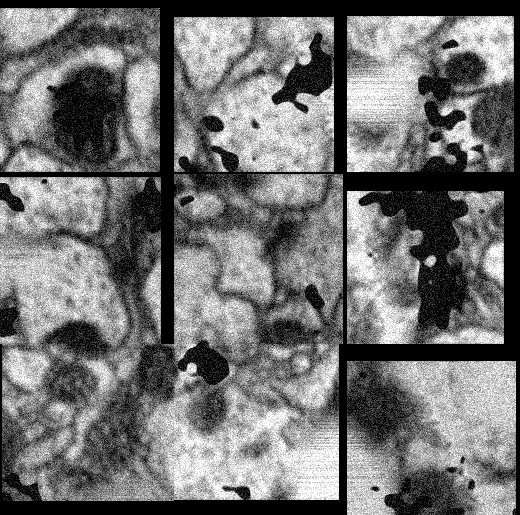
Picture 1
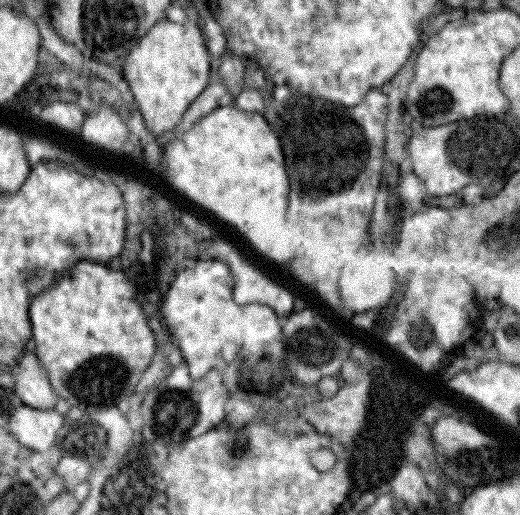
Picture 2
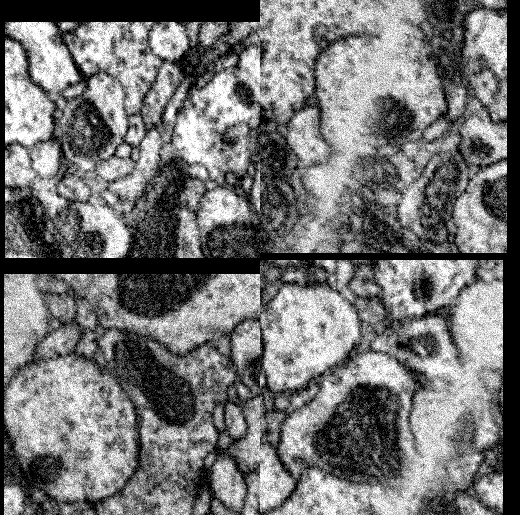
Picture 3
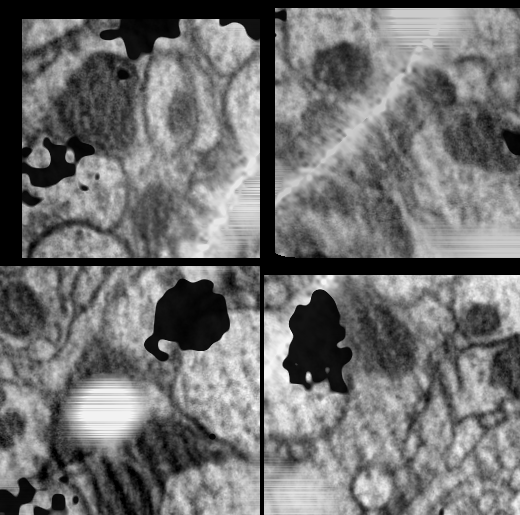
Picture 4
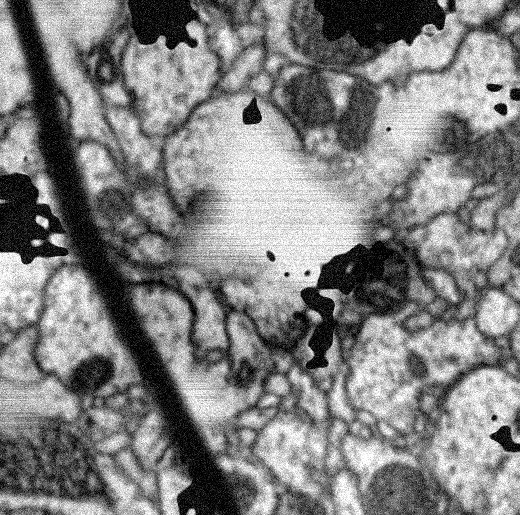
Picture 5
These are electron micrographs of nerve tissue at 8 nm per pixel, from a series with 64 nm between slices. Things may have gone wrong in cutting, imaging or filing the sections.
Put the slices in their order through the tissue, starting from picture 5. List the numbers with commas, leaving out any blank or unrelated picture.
5, 3, 4, 1, 2

